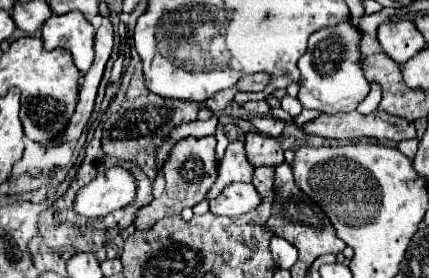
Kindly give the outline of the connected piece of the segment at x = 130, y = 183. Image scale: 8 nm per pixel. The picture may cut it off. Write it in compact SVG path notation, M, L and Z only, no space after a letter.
M114 165L98 173L86 187L78 191L74 211L84 217L104 217L126 207L136 197L136 177L132 171Z

